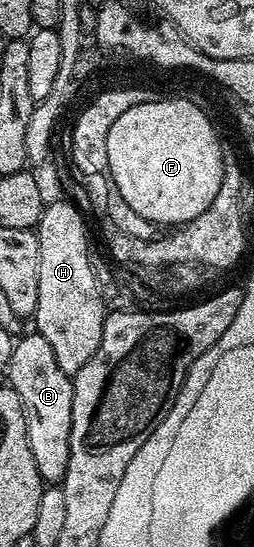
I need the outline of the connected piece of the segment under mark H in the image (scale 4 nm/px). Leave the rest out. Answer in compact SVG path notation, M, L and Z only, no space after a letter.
M39 243L39 297L35 316L36 334L47 339L59 369L76 375L99 349L107 310L100 300L100 289L88 261L90 243Z

